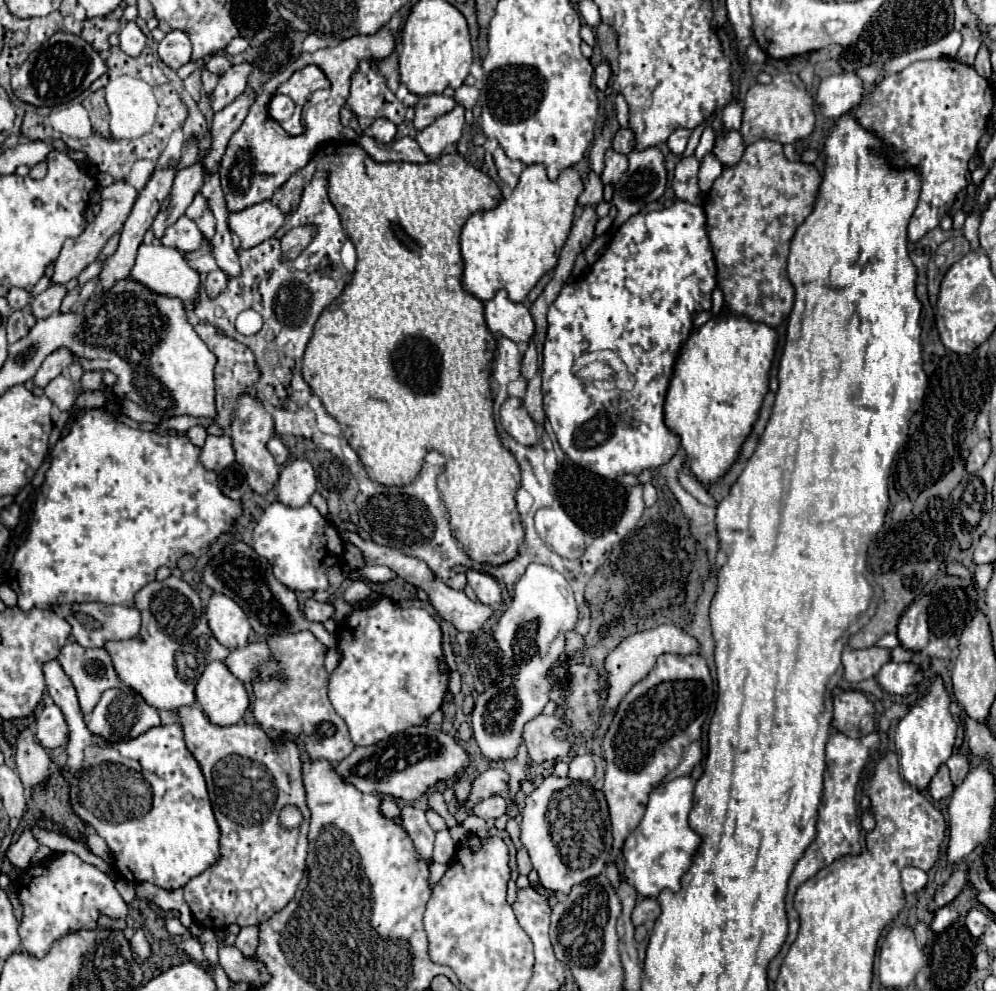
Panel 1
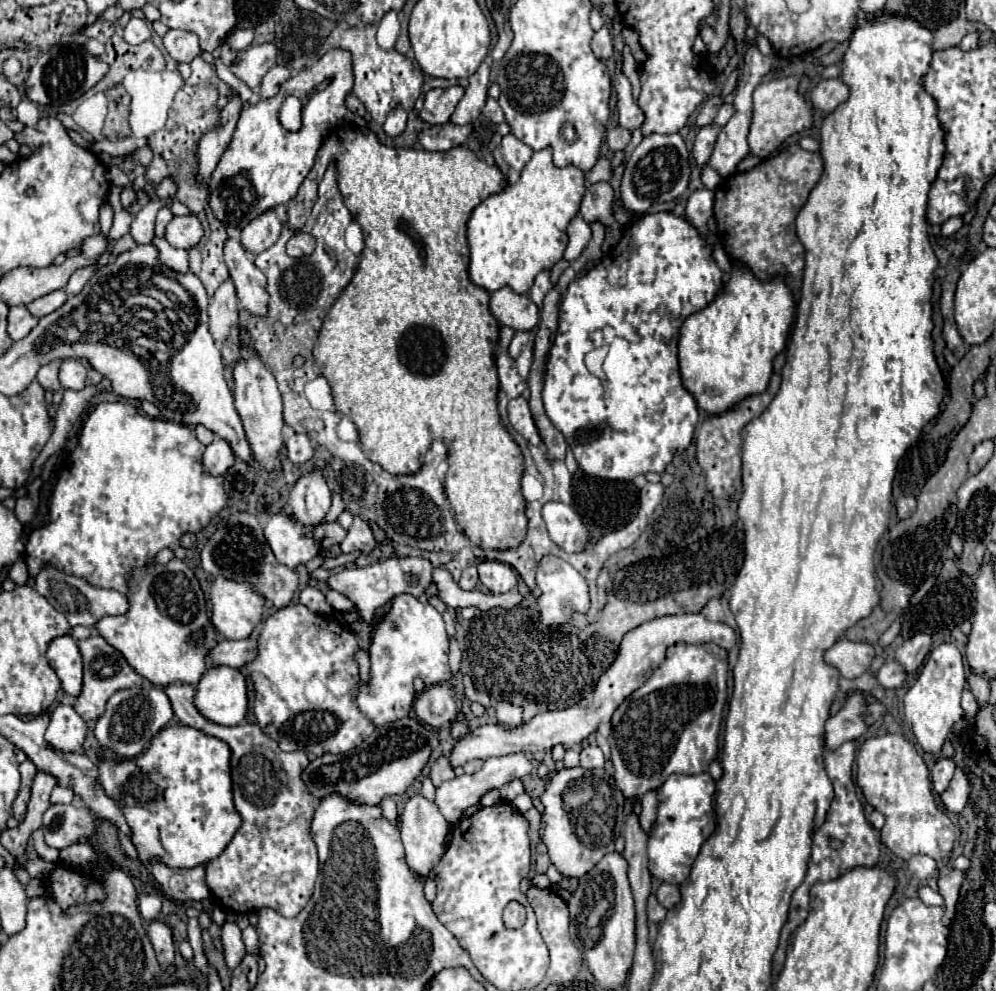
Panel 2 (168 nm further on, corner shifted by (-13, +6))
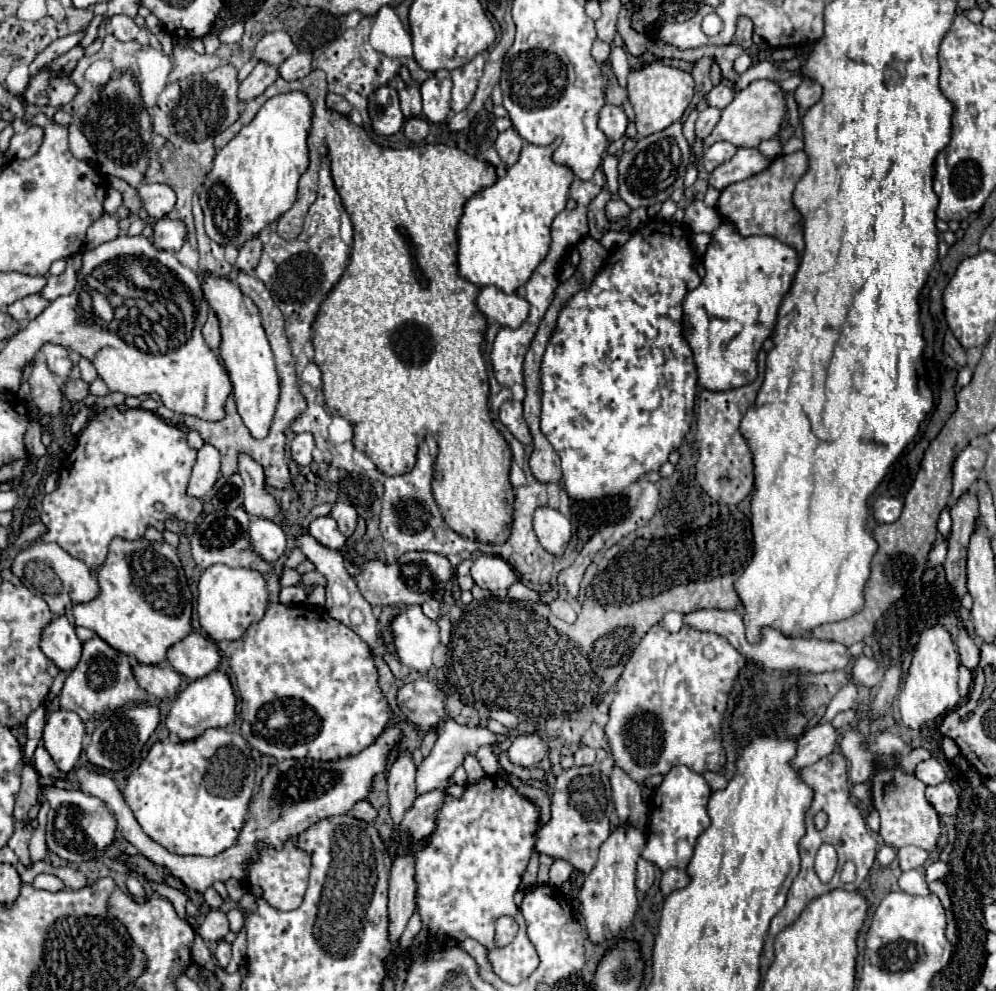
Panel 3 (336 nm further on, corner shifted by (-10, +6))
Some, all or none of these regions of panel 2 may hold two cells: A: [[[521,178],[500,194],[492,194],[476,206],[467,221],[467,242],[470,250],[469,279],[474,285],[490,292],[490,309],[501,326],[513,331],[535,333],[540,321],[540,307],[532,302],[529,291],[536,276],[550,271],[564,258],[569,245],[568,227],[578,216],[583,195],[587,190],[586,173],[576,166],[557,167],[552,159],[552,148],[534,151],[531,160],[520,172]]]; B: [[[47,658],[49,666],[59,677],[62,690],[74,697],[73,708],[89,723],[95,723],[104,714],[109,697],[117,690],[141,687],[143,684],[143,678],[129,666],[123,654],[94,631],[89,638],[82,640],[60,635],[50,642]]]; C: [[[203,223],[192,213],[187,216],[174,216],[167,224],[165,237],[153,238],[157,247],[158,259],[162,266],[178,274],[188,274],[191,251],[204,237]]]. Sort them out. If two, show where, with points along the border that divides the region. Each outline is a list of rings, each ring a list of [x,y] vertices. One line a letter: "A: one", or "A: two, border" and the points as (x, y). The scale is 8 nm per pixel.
A: two, border (490, 293), (508, 285), (517, 293), (527, 294)
B: two, border (76, 640), (82, 665), (82, 686), (76, 698)
C: two, border (164, 238), (174, 247), (187, 249), (190, 252)

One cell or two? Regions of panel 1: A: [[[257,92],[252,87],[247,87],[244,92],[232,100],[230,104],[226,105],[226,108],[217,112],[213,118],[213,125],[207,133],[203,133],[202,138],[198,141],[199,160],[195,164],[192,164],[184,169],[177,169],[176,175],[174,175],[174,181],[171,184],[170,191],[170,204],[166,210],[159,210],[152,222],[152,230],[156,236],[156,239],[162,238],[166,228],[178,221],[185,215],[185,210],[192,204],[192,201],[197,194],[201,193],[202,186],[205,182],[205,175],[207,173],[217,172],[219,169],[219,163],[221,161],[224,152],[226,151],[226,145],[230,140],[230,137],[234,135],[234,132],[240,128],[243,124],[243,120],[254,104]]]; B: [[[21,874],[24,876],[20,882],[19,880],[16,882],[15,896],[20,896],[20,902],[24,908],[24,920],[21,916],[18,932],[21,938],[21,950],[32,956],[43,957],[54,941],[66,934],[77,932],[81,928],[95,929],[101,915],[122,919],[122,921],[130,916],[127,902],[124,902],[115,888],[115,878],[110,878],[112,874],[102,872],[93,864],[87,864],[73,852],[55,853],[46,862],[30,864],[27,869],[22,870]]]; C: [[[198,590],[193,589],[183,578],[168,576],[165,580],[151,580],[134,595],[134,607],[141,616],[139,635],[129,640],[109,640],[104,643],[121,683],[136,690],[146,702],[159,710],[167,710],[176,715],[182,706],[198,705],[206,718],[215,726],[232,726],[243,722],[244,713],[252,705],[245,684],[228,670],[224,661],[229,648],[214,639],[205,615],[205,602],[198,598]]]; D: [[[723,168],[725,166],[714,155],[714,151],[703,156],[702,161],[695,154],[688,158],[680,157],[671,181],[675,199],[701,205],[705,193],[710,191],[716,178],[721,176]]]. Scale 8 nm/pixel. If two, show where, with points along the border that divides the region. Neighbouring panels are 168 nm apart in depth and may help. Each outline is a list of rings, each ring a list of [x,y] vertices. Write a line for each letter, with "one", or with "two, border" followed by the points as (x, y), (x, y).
A: two, border (208, 131), (212, 139), (209, 152), (204, 158), (203, 168), (206, 173)
B: one
C: two, border (222, 661), (211, 661), (201, 672), (193, 689), (195, 702)
D: two, border (700, 160), (697, 182), (698, 187), (704, 193)

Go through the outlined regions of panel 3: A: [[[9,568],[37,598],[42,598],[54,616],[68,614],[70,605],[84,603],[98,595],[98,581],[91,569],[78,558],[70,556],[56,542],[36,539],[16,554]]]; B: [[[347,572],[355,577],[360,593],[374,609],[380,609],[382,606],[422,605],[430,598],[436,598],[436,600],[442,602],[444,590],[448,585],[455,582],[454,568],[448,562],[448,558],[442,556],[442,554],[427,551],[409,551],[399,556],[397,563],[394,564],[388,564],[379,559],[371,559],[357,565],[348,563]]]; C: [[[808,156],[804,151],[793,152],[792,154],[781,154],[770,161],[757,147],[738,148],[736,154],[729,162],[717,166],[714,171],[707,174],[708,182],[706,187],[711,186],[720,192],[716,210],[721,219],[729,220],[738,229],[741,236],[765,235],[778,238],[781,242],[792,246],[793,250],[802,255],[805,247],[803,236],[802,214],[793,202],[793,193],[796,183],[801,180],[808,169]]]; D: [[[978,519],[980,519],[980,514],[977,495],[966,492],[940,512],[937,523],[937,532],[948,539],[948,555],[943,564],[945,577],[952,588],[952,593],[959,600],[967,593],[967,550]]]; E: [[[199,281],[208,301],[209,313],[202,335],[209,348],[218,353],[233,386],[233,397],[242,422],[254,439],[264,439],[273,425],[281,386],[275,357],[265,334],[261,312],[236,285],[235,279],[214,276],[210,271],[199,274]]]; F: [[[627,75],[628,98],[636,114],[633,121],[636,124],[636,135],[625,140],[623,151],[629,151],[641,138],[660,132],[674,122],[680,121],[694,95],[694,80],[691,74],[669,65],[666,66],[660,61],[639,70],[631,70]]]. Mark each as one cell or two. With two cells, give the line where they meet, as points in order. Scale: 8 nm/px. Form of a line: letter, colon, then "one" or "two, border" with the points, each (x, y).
A: one
B: one
C: two, border (771, 161), (758, 173), (730, 183), (721, 193)
D: two, border (949, 506), (950, 531), (948, 537)
E: two, border (209, 311), (217, 317), (219, 326), (221, 340), (218, 352)
F: one

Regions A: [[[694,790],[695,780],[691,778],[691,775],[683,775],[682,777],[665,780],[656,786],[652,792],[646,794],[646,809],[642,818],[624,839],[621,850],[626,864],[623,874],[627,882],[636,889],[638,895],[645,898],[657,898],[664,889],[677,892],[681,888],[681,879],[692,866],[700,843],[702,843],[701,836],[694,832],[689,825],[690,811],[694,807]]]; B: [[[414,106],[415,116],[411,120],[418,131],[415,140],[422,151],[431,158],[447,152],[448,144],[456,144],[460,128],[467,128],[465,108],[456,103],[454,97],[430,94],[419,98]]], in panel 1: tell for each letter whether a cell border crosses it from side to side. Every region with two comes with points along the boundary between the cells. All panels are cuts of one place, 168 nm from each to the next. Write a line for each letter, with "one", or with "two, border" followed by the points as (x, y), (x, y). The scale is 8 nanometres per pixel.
A: one
B: two, border (457, 103), (437, 118), (418, 131)

